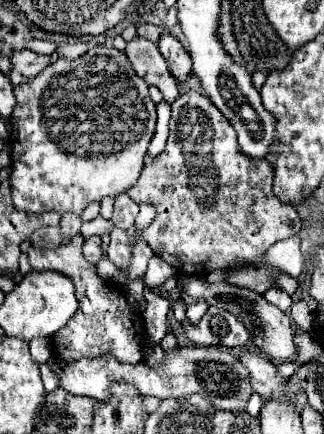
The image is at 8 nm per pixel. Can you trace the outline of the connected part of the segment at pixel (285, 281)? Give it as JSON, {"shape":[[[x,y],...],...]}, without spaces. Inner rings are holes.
{"shape":[[[282,273],[280,277],[278,277],[278,281],[276,281],[276,285],[280,287],[280,289],[284,289],[286,293],[294,293],[296,291],[296,287],[298,287],[298,283],[296,283],[296,279],[294,277],[290,277],[288,273]]]}

